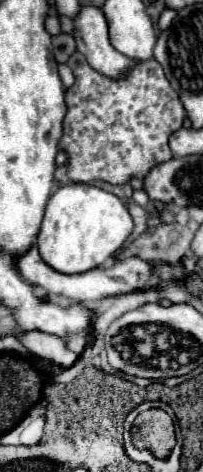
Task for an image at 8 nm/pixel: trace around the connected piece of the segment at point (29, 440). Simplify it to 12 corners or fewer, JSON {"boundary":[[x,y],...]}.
{"boundary":[[35,419],[21,433],[21,445],[37,445],[45,419]]}

